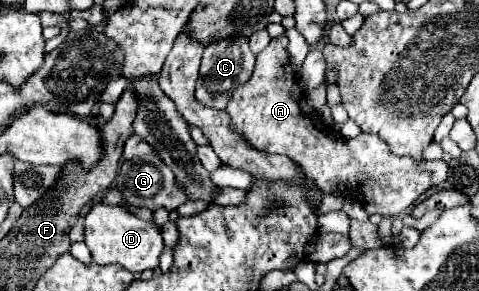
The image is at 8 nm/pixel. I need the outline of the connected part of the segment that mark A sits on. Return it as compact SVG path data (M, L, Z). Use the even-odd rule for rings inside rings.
M286 35L274 37L268 47L258 53L252 77L234 91L234 101L230 99L226 107L232 117L232 127L240 129L252 147L288 155L304 167L306 175L312 177L324 193L344 193L358 199L368 215L402 215L426 189L446 179L448 165L444 161L416 163L412 157L392 155L386 143L376 135L362 133L354 139L330 135L320 115L316 117L316 111L306 103L304 91L300 93L286 47Z

